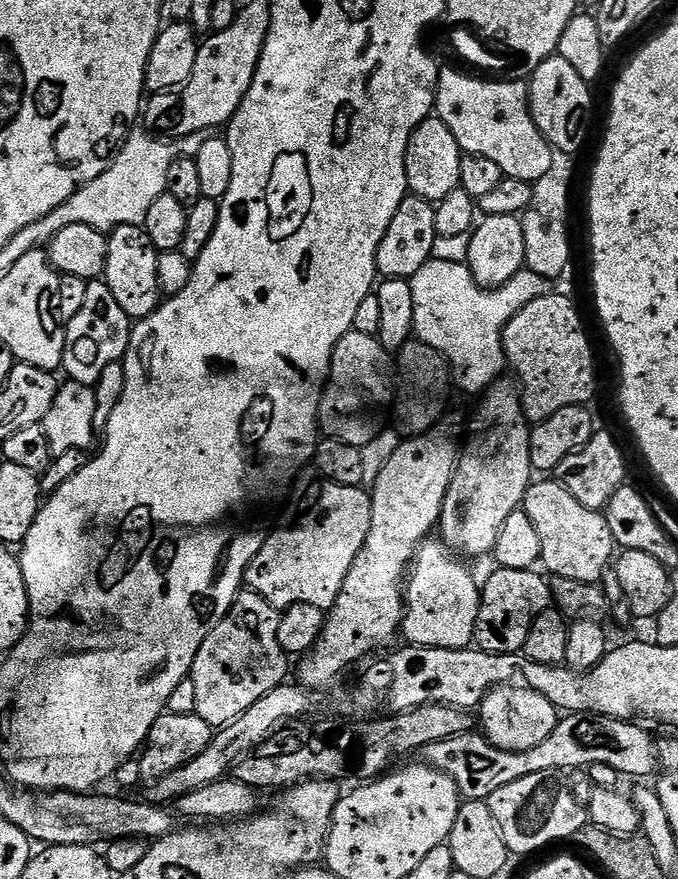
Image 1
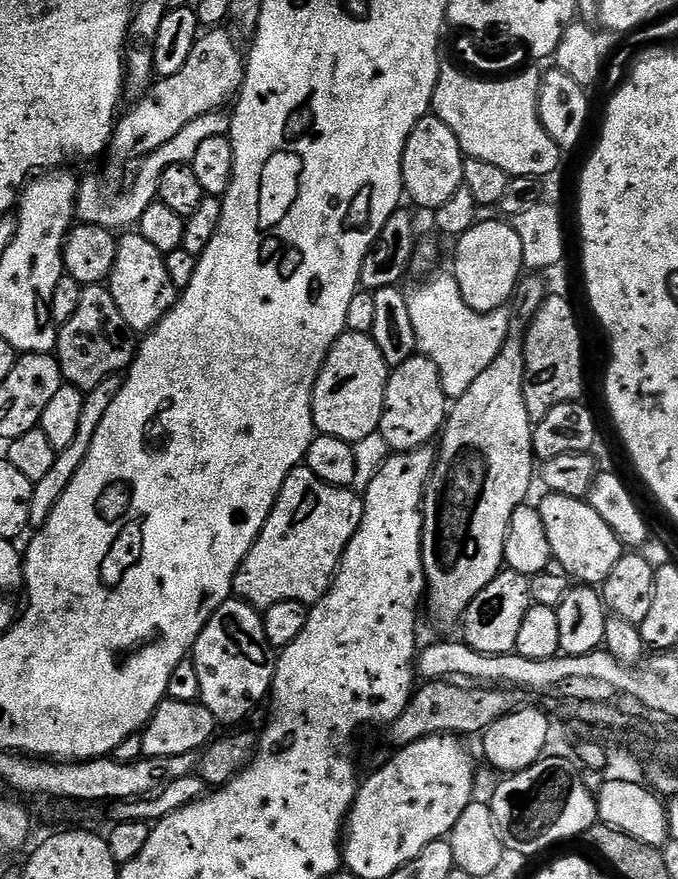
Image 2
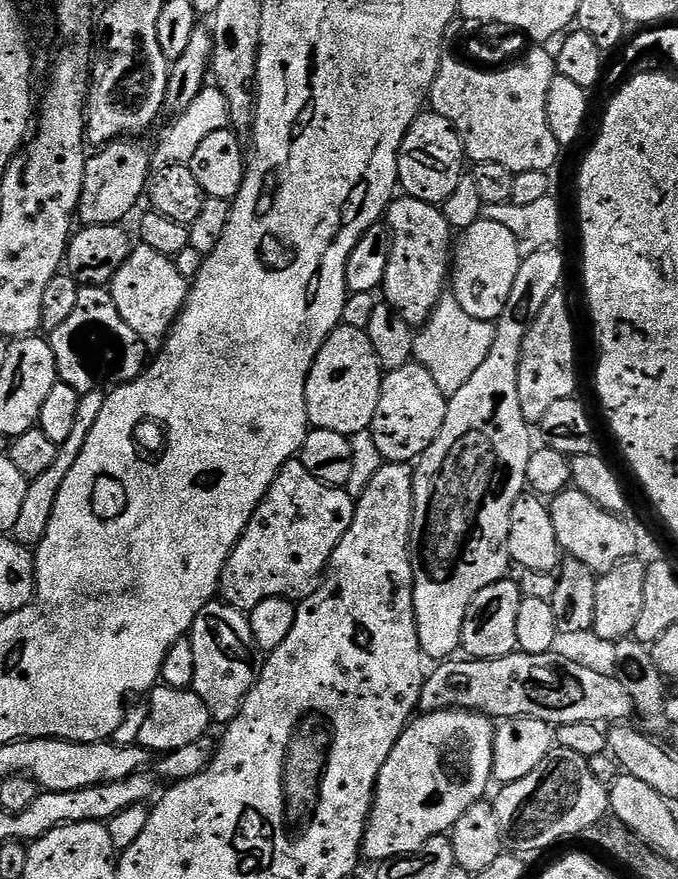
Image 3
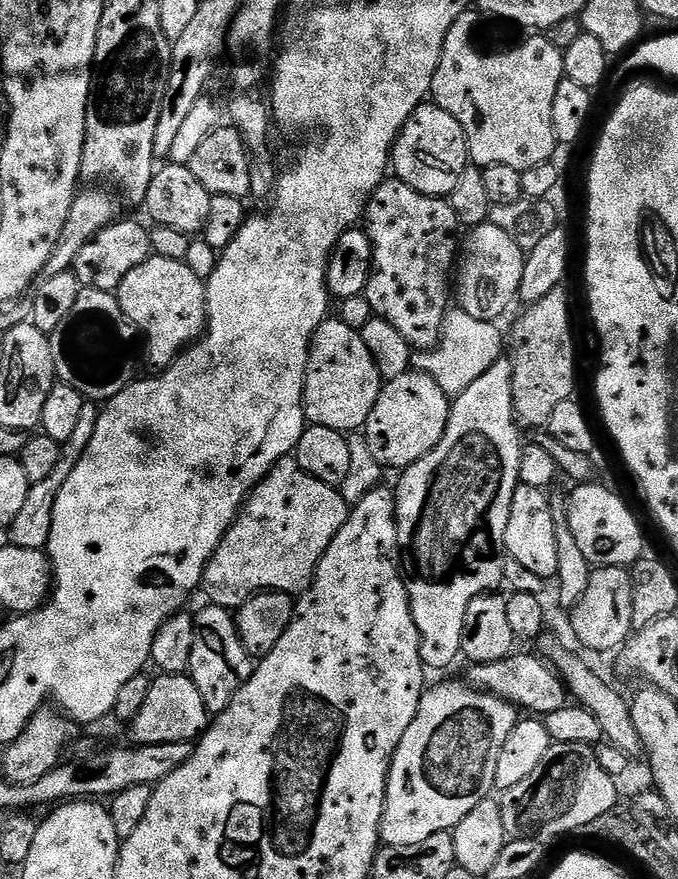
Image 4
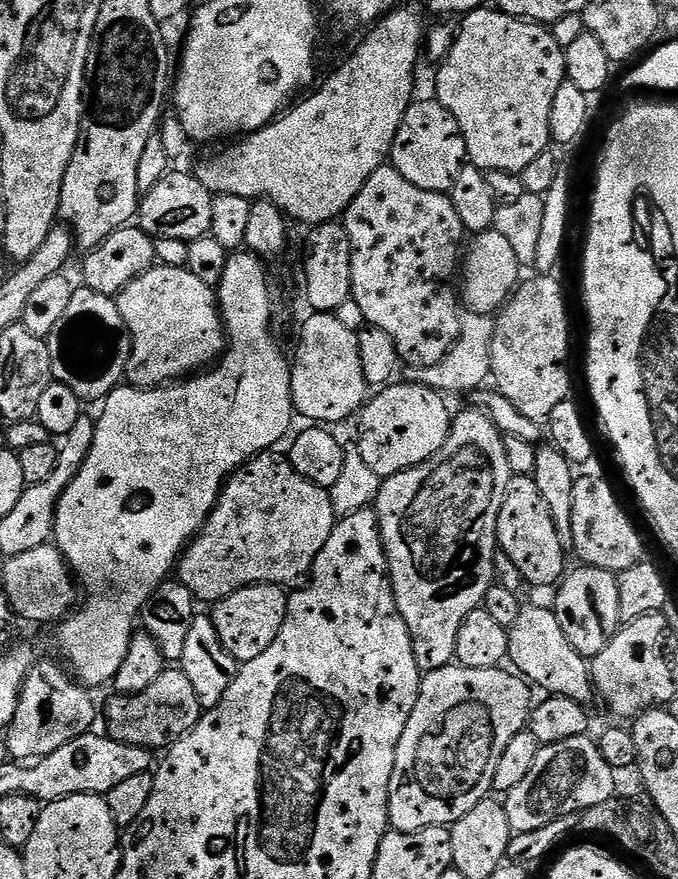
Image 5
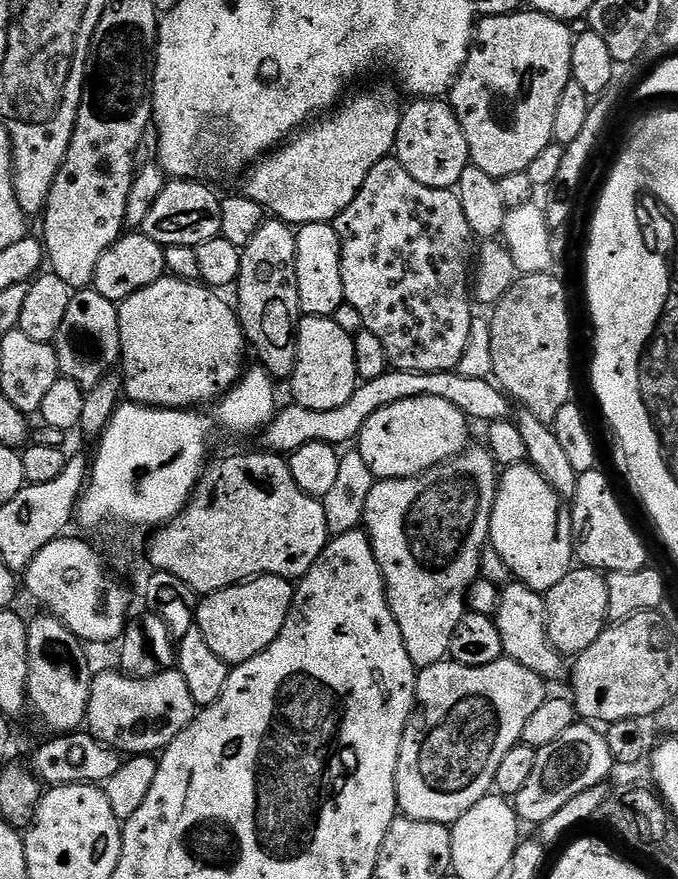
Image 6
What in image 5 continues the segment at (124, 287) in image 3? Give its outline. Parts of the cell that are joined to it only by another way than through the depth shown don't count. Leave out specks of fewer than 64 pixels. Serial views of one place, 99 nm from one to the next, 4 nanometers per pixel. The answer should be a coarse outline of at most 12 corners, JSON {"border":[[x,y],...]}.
{"border":[[154,266],[115,297],[129,385],[159,388],[226,351],[218,292]]}

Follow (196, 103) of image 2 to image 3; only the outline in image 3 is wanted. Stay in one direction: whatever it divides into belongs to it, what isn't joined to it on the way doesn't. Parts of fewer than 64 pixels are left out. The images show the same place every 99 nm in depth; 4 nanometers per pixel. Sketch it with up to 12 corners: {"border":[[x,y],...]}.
{"border":[[136,138],[84,161],[78,220],[125,223],[143,201],[152,152]]}

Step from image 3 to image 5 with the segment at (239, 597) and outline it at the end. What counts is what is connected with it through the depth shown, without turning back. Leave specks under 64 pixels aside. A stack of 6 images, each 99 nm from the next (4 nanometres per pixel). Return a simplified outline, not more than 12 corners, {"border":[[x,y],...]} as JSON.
{"border":[[283,451],[228,477],[178,561],[205,606],[311,577],[337,519]]}

